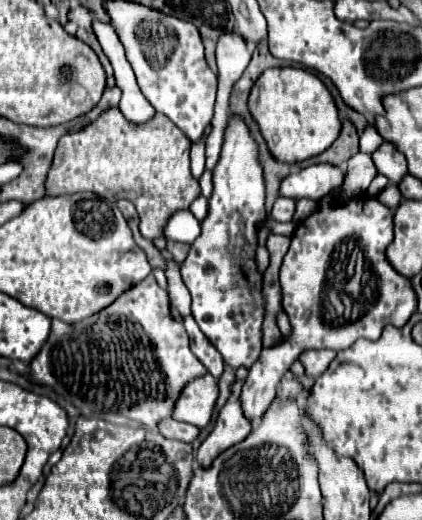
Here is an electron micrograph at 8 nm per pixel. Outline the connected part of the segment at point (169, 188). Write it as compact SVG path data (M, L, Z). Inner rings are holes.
M118 107L108 109L80 133L64 135L58 141L46 181L48 195L108 189L112 191L112 201L134 201L140 213L140 231L146 239L162 237L166 219L178 209L188 209L200 195L200 185L190 173L190 139L186 135L182 137L180 129L174 133L174 129L174 123L158 113L150 125L138 125L134 129L134 125L122 119ZM72 185L76 185L76 191L72 191Z

